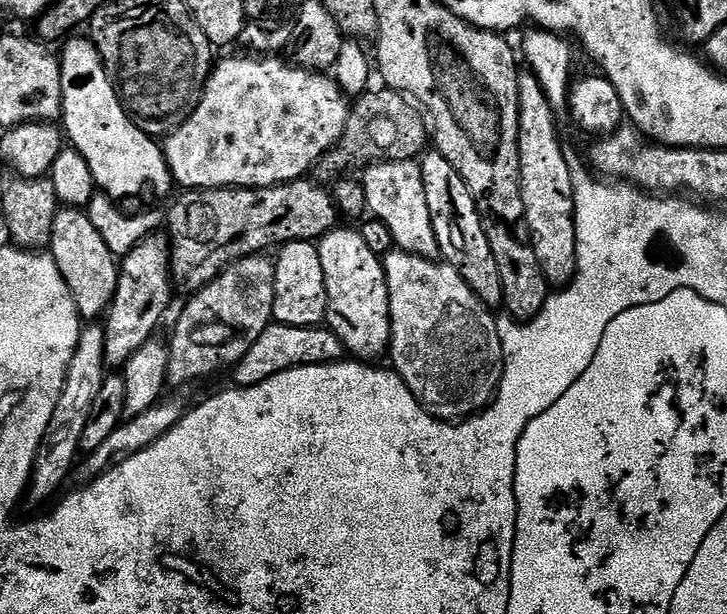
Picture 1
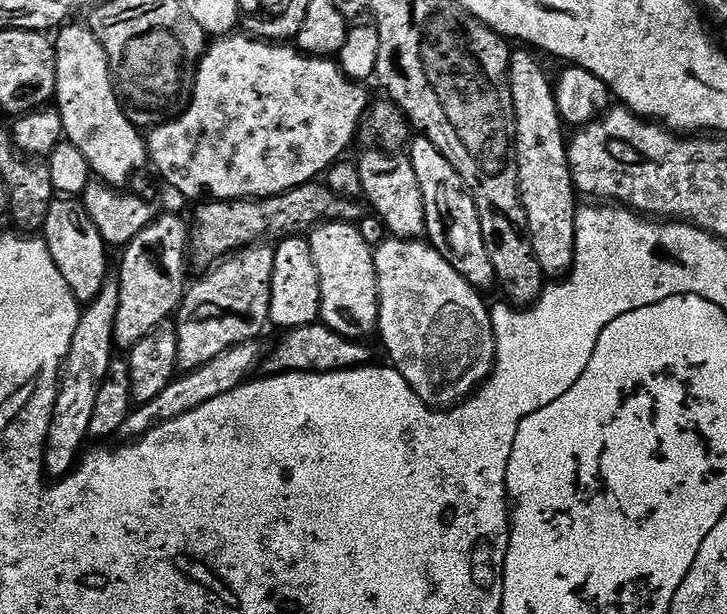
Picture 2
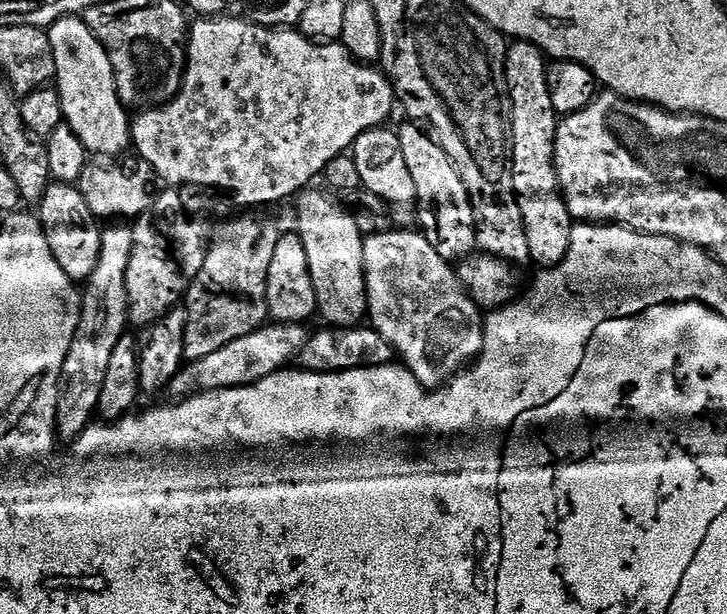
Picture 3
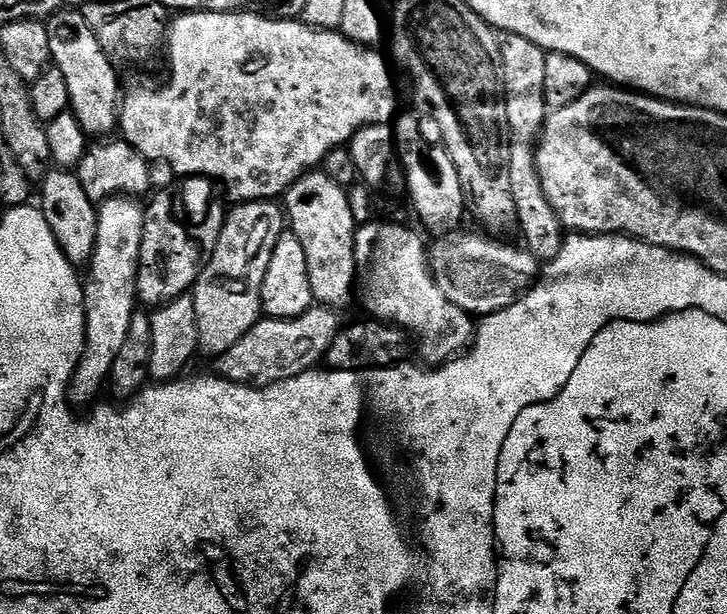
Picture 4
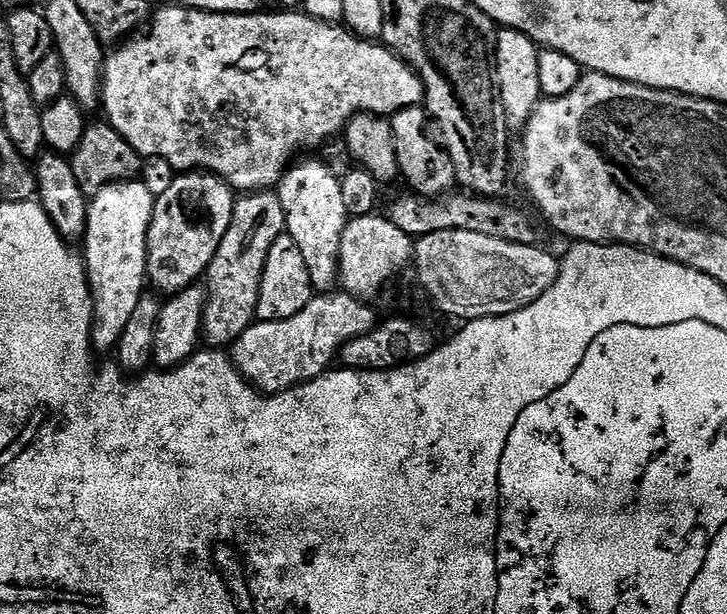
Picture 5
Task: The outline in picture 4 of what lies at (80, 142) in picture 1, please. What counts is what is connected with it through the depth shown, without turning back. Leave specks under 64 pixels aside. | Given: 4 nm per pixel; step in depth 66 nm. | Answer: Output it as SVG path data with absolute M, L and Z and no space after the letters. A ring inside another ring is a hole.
M65 10L49 16L52 64L66 74L66 86L70 89L70 111L78 118L82 130L92 138L108 138L118 128L118 101L122 87L116 81L117 65L102 50L94 30L84 20L83 11Z

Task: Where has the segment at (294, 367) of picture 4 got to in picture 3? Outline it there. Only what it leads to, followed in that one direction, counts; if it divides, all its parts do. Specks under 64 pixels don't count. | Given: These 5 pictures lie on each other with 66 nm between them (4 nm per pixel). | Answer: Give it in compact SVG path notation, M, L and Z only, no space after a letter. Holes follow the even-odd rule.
M269 323L256 332L246 334L246 338L234 338L230 346L222 346L222 350L214 350L207 358L185 363L179 374L168 383L167 395L173 401L187 400L199 392L213 392L227 388L244 388L248 384L256 384L262 378L275 376L287 369L288 364L299 357L306 346L310 332L304 324Z

